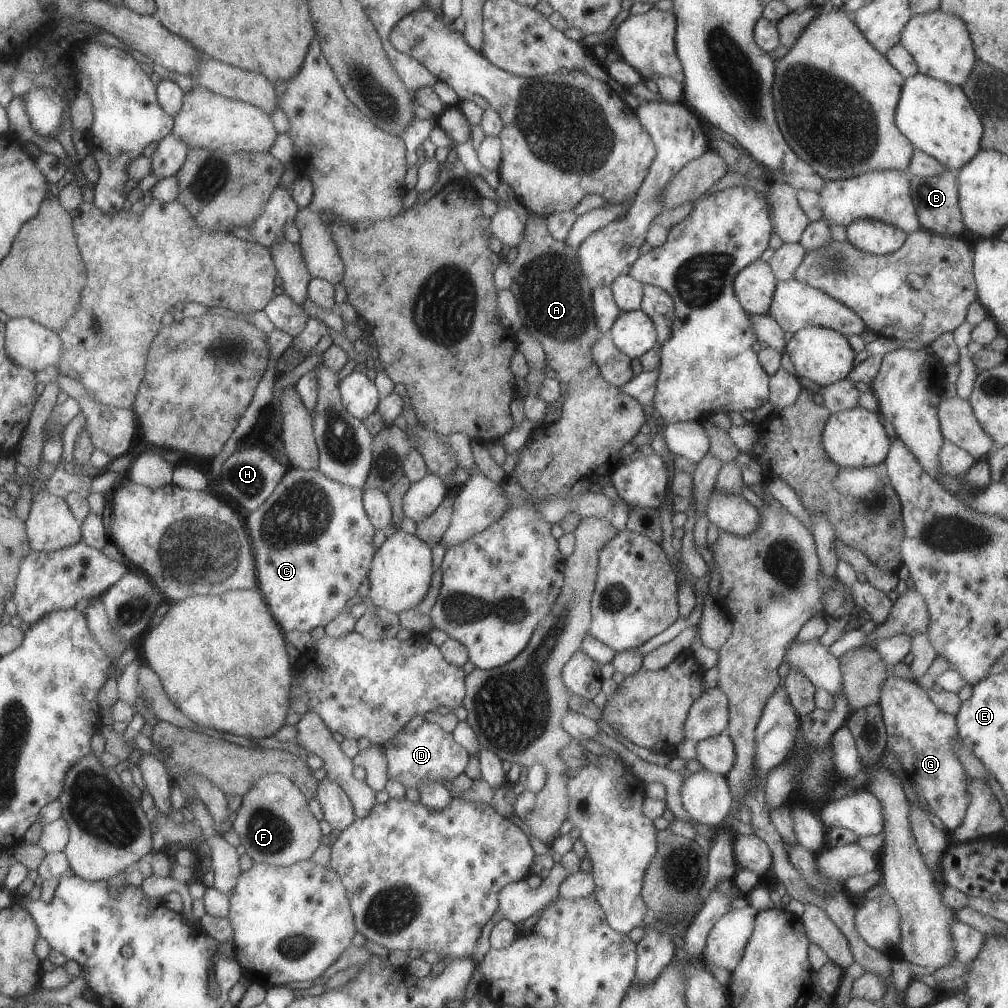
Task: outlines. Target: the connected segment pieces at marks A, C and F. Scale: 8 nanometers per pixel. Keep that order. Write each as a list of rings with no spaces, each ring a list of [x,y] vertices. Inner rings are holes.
[[[527,211],[525,230],[521,234],[521,242],[508,259],[507,270],[512,276],[509,290],[513,292],[517,302],[517,310],[524,328],[531,338],[541,344],[545,364],[555,372],[555,378],[567,384],[566,393],[560,399],[561,416],[555,424],[538,426],[529,435],[527,442],[519,452],[519,460],[510,475],[519,482],[529,495],[535,498],[547,498],[551,494],[567,496],[577,479],[608,476],[622,463],[619,450],[640,431],[645,424],[644,411],[633,397],[618,390],[618,387],[607,384],[593,360],[589,348],[603,335],[595,326],[591,304],[589,282],[585,280],[577,262],[576,249],[553,239],[547,232],[545,217]]]
[[[288,466],[269,498],[245,518],[253,544],[258,590],[284,632],[310,632],[324,627],[339,612],[346,610],[368,572],[375,552],[374,528],[362,505],[362,489],[351,488],[327,478],[319,470]]]
[[[263,774],[257,778],[251,788],[242,796],[241,804],[236,810],[235,820],[232,823],[235,834],[243,845],[244,852],[251,858],[253,863],[269,864],[275,867],[283,867],[294,862],[308,861],[311,855],[319,850],[321,829],[319,822],[311,812],[307,799],[301,790],[285,776],[281,774]]]

